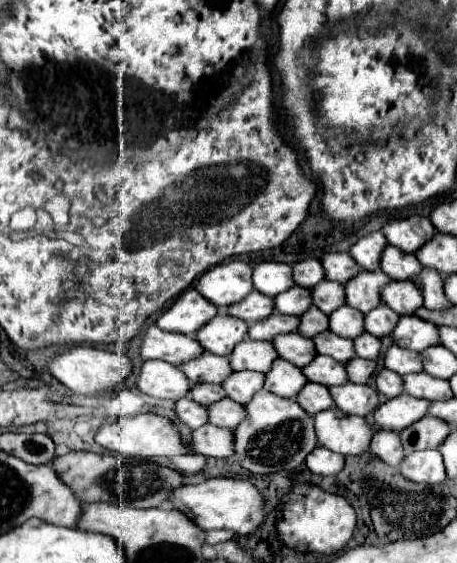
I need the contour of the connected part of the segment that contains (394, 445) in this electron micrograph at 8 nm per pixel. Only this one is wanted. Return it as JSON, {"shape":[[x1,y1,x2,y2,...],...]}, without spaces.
{"shape":[[376,430,370,440,368,450,374,456,378,456,380,460,384,460,386,464,394,464,394,466,398,466,404,456,404,448,398,440,398,434,390,432,390,430]]}

